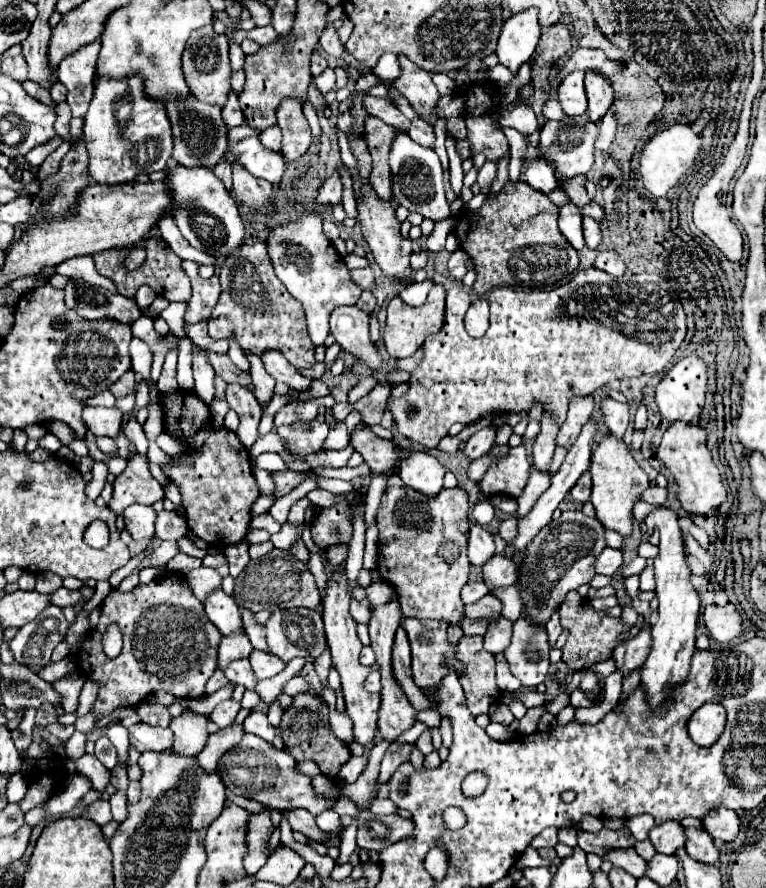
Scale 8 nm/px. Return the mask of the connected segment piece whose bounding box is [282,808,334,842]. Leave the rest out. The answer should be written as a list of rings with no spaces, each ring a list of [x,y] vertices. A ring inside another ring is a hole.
[[[292,808],[292,810],[282,812],[282,814],[288,818],[292,830],[302,832],[304,836],[314,838],[316,842],[324,842],[326,836],[334,836],[334,834],[330,834],[330,832],[322,832],[322,830],[316,826],[314,816],[312,816],[308,810],[304,810],[304,808]]]

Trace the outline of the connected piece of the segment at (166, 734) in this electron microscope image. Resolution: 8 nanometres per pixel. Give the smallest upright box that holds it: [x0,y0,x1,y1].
[130,724,174,752]

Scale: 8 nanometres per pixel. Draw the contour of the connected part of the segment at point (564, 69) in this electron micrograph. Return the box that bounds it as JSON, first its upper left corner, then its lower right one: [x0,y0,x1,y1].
[558,48,622,78]

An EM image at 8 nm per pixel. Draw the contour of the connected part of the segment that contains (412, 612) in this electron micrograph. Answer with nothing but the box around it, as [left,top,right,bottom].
[378,486,488,636]

